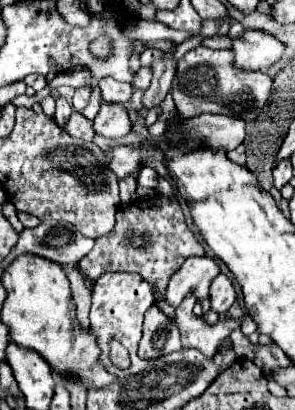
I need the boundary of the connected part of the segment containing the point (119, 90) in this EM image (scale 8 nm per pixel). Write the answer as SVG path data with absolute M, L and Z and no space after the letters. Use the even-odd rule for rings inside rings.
M102 78L98 82L100 90L102 90L102 100L108 102L108 104L122 104L126 106L132 98L132 84L124 84L124 82L118 82L114 78Z

